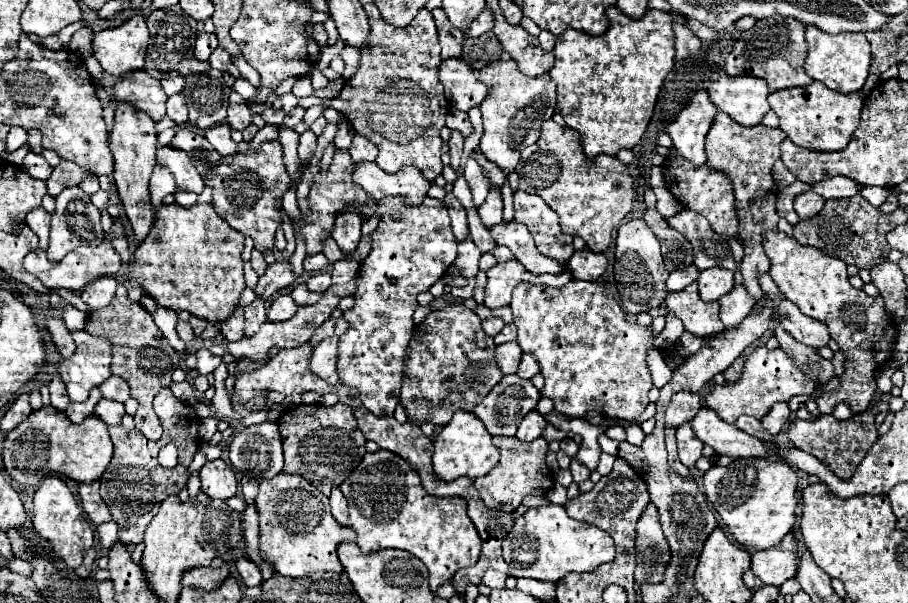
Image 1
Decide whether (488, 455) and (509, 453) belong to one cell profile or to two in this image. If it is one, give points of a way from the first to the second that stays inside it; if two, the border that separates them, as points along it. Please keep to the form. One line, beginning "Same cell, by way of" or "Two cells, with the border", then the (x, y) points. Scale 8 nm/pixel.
Two cells, with the border (473, 481), (486, 476), (500, 461), (500, 451), (498, 447), (494, 446), (493, 437)

